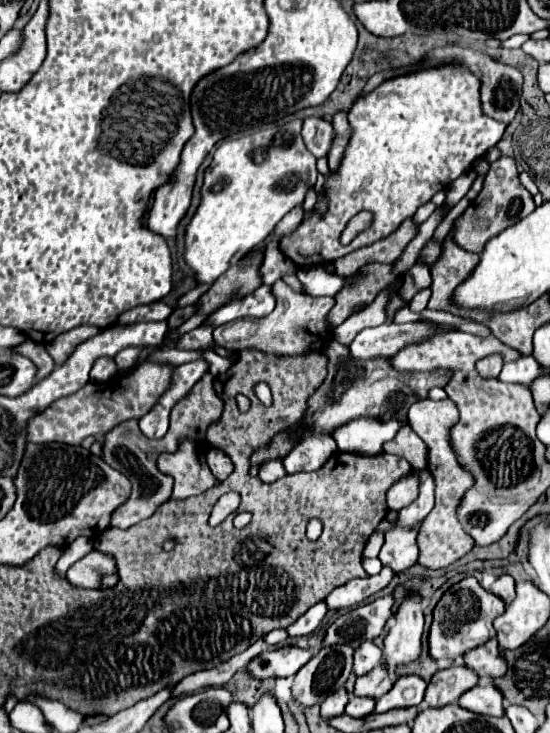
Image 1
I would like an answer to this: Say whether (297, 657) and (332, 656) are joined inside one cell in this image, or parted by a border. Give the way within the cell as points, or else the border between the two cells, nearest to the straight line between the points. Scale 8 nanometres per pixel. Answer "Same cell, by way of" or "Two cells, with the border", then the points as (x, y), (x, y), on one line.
Two cells, with the border (294, 677), (296, 675), (296, 672), (298, 672), (298, 670), (300, 670), (300, 668), (302, 668), (304, 664), (307, 664), (313, 658), (313, 655)

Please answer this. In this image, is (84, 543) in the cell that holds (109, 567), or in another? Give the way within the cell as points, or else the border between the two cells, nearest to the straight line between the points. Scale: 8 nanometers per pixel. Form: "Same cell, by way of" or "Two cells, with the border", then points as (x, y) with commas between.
Two cells, with the border (66, 577), (67, 571), (72, 567), (72, 564), (80, 560), (80, 558), (86, 556), (86, 554), (89, 554), (94, 549)

